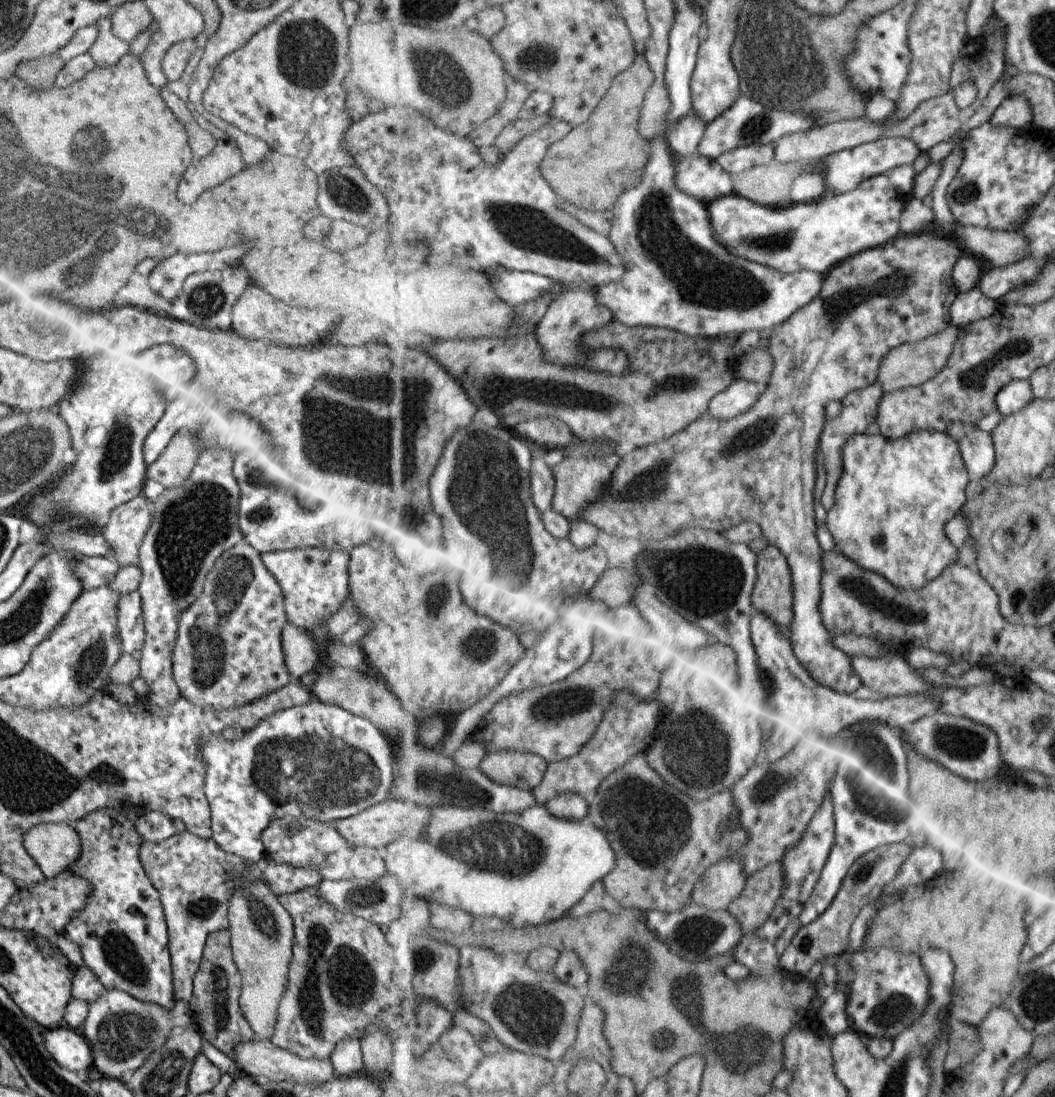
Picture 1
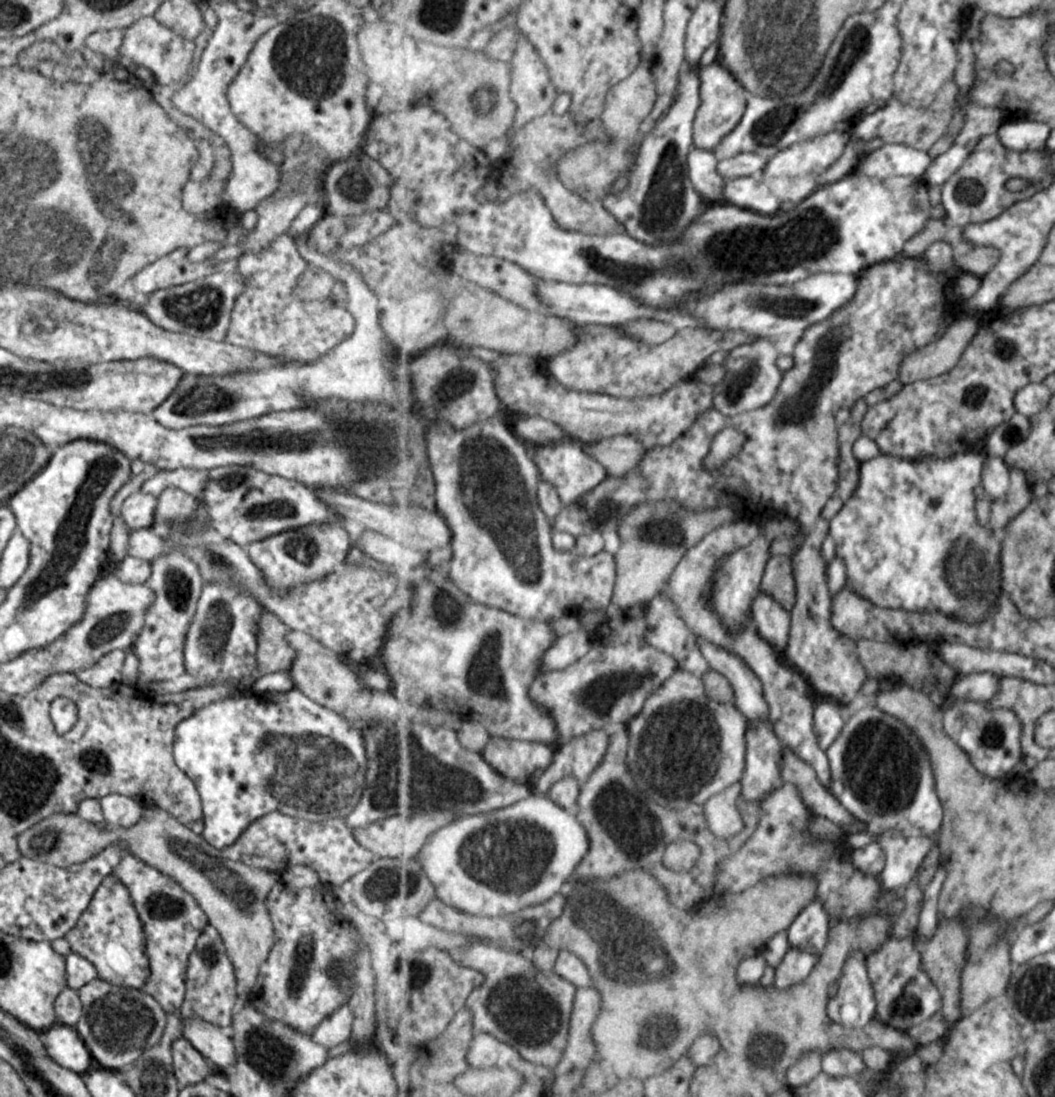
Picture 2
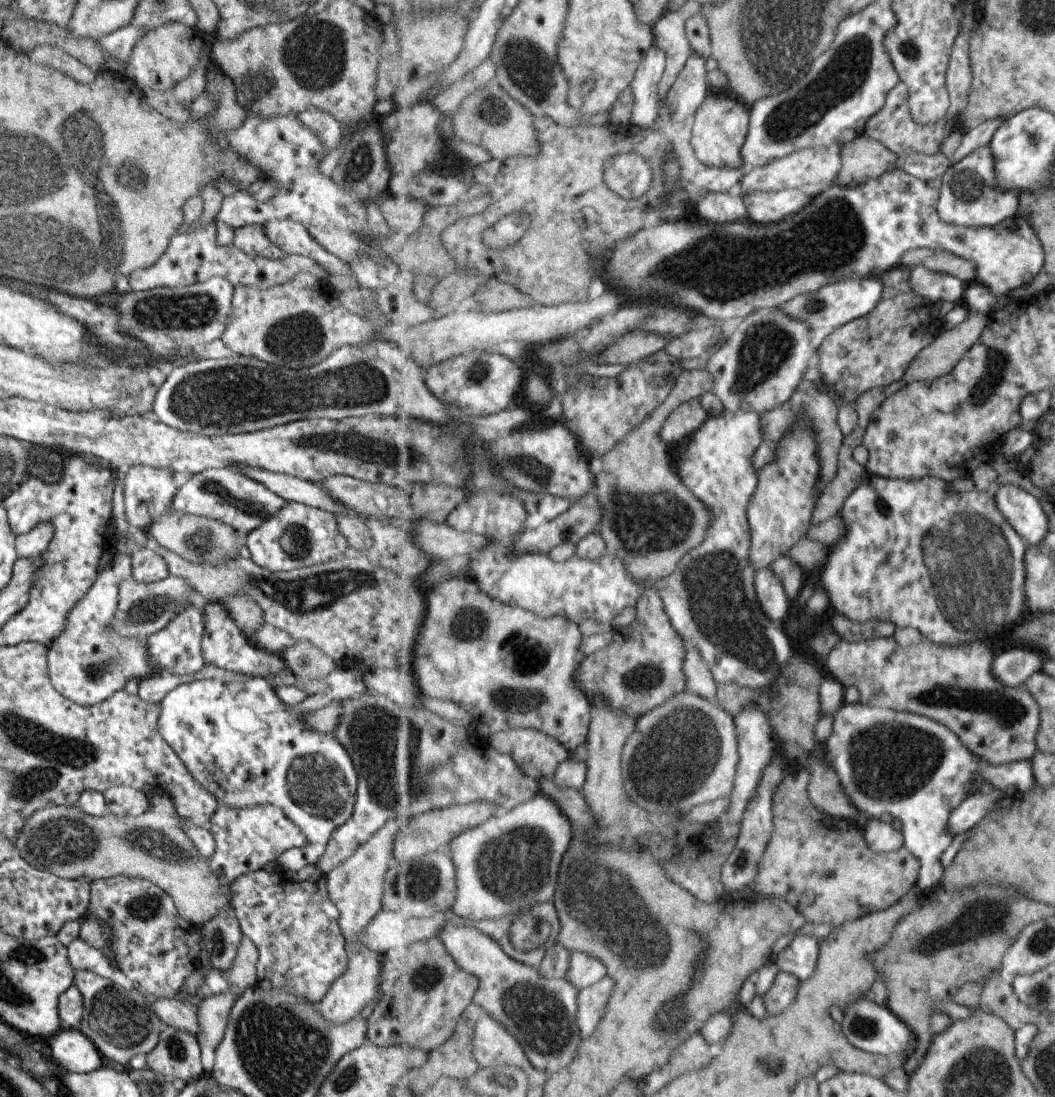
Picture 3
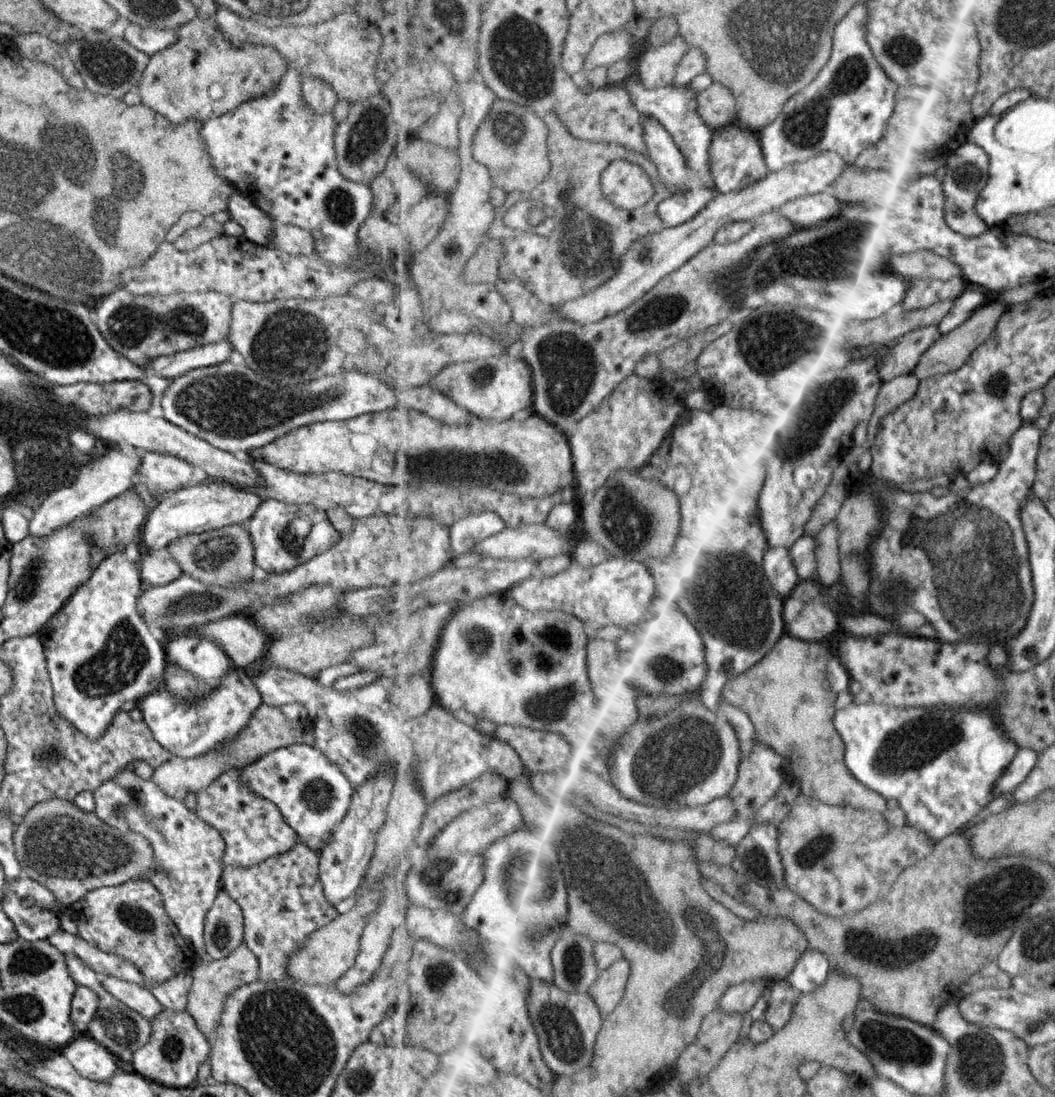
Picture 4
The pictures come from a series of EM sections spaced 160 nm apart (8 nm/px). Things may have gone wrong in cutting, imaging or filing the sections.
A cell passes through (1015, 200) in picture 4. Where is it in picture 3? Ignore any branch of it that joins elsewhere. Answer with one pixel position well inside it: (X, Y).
(1026, 148)

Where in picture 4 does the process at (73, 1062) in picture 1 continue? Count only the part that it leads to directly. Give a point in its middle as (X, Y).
(92, 1062)

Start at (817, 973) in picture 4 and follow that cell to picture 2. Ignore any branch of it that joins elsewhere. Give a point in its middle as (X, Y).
(811, 929)

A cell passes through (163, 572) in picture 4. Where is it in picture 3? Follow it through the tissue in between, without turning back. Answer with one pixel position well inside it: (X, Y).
(146, 567)

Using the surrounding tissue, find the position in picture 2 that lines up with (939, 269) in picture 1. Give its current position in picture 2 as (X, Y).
(945, 272)

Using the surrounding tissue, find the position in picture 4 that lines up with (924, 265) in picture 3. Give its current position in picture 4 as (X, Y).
(927, 260)

